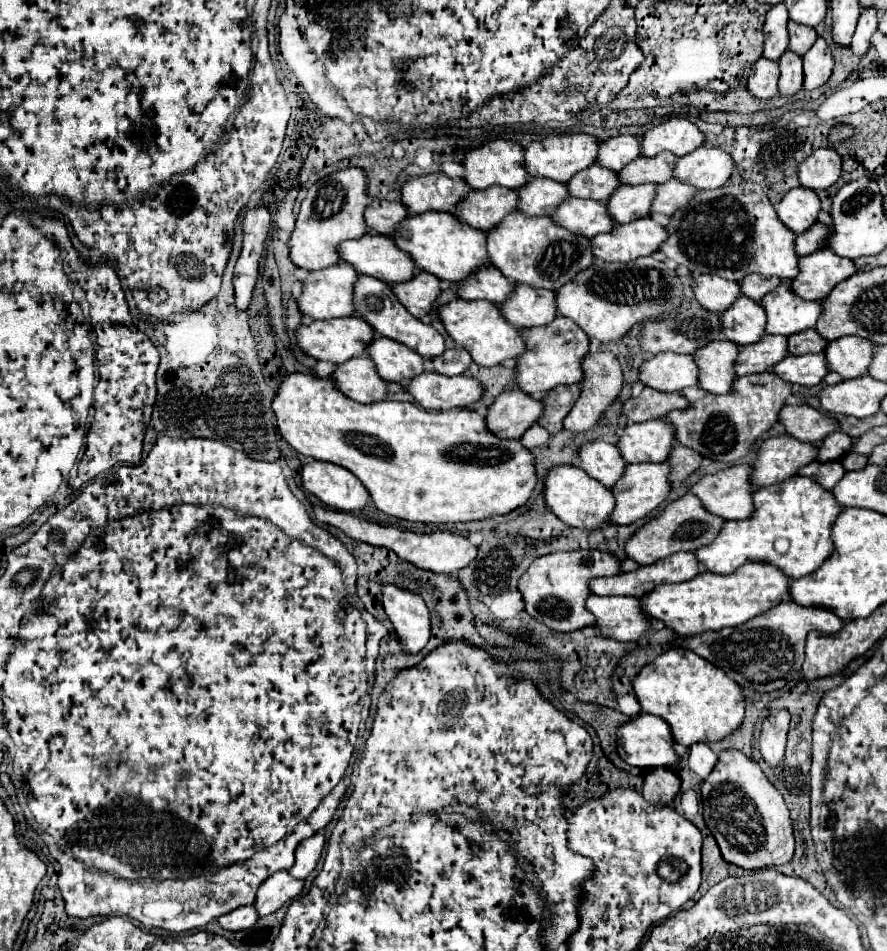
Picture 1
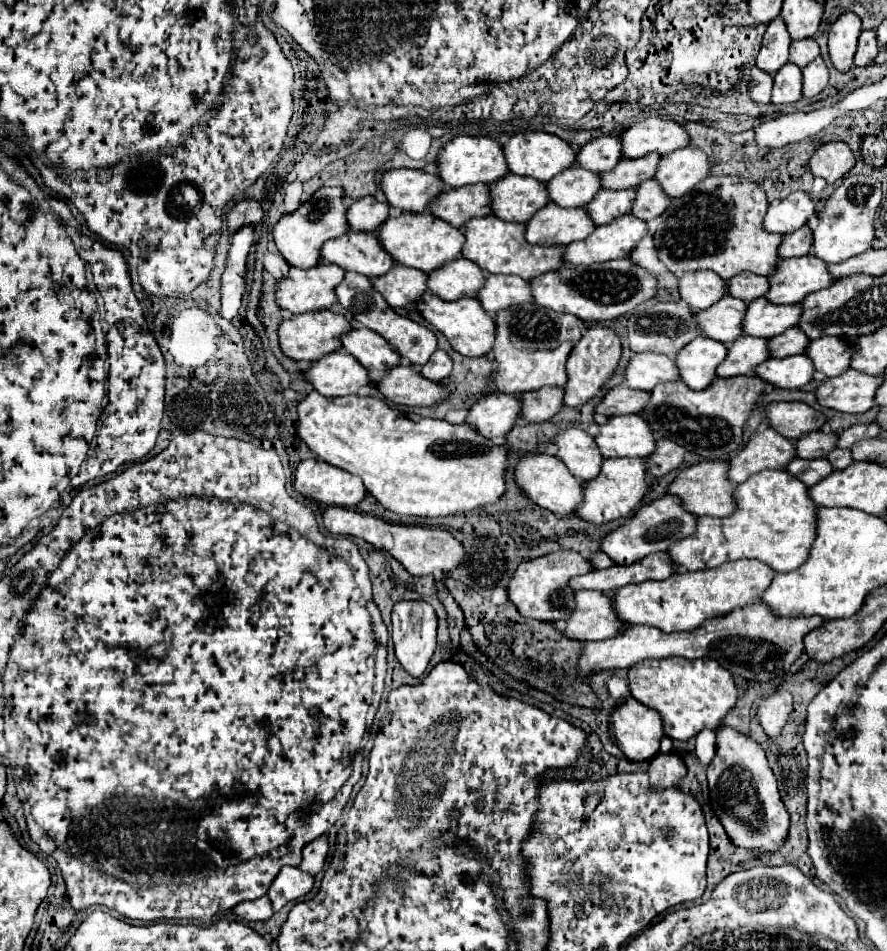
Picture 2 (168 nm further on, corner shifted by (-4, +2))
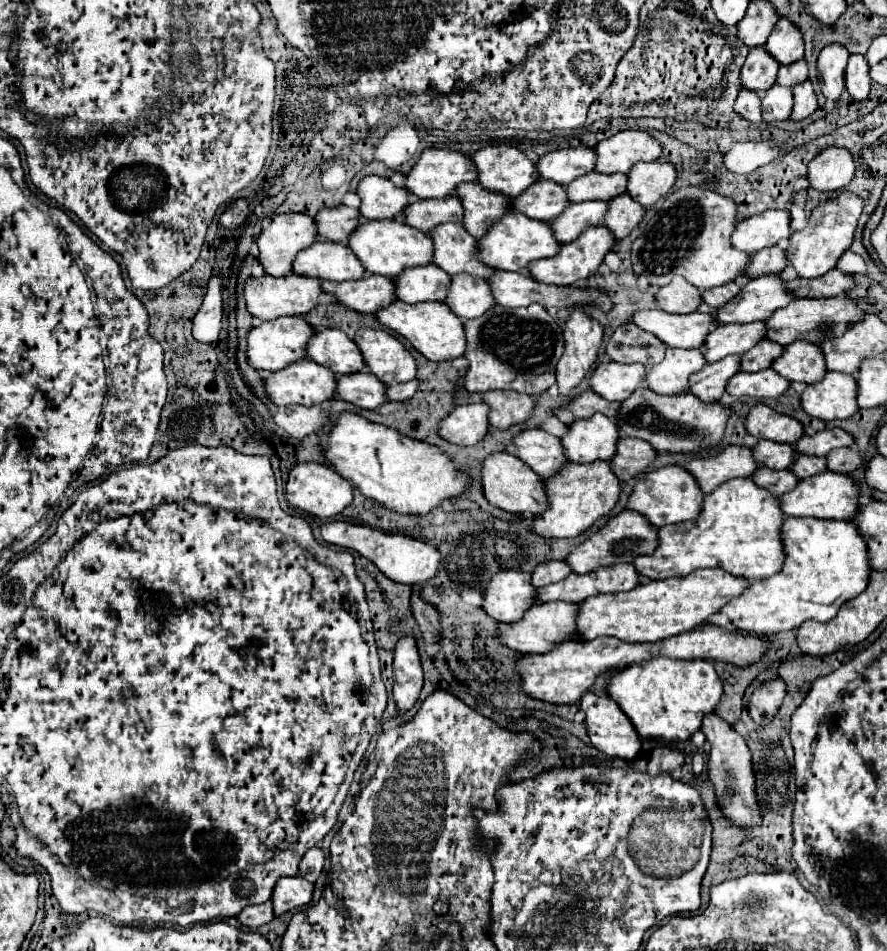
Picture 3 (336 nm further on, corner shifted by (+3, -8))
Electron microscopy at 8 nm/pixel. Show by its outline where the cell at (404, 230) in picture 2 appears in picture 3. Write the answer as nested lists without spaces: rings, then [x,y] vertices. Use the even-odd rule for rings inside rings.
[[[363,219],[357,231],[349,237],[349,247],[361,259],[363,267],[369,273],[385,275],[391,279],[405,269],[433,263],[433,239],[427,233],[421,233],[397,219],[381,219],[381,221]]]

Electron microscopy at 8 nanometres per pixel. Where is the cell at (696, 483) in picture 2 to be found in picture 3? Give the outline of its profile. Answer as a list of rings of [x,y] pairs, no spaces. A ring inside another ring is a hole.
[[[679,465],[677,467],[661,467],[661,469],[655,469],[655,471],[643,475],[637,481],[635,491],[629,497],[627,509],[639,511],[653,525],[663,527],[663,525],[671,525],[671,523],[695,521],[701,515],[703,497],[705,497],[705,493],[701,491],[695,477],[687,469],[681,469]]]

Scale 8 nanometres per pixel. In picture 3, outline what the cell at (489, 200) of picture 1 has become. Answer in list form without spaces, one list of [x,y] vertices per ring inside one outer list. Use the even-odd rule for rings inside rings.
[[[449,195],[443,199],[415,199],[403,213],[405,223],[423,233],[429,233],[433,231],[433,227],[439,227],[449,221],[461,223],[463,215],[465,209],[457,195]]]

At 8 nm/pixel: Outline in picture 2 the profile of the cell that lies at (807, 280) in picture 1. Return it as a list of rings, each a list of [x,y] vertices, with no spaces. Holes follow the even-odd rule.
[[[814,255],[780,259],[776,273],[768,277],[770,289],[764,297],[774,305],[796,305],[808,293],[824,289],[826,285],[832,285],[832,281],[828,265]]]

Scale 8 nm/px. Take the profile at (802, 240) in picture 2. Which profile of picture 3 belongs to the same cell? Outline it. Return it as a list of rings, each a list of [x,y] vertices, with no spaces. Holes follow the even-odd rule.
[[[777,245],[769,249],[761,249],[753,255],[753,263],[749,265],[749,279],[769,275],[769,273],[781,273],[787,267],[787,253],[779,249]]]

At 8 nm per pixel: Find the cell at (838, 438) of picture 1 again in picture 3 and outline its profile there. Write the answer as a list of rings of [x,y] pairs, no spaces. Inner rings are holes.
[[[765,439],[755,445],[753,453],[757,455],[757,459],[761,459],[761,465],[771,469],[789,469],[801,457],[801,453],[793,445],[773,443]]]

